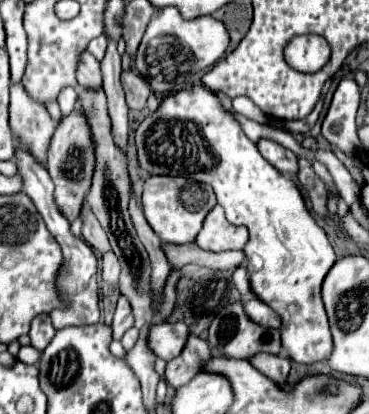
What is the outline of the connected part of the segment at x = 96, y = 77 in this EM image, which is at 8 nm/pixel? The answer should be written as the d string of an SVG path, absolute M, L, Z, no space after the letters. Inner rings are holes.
M84 51L80 55L80 61L76 63L76 79L82 89L98 89L102 85L102 75L100 75L100 65L94 55Z

